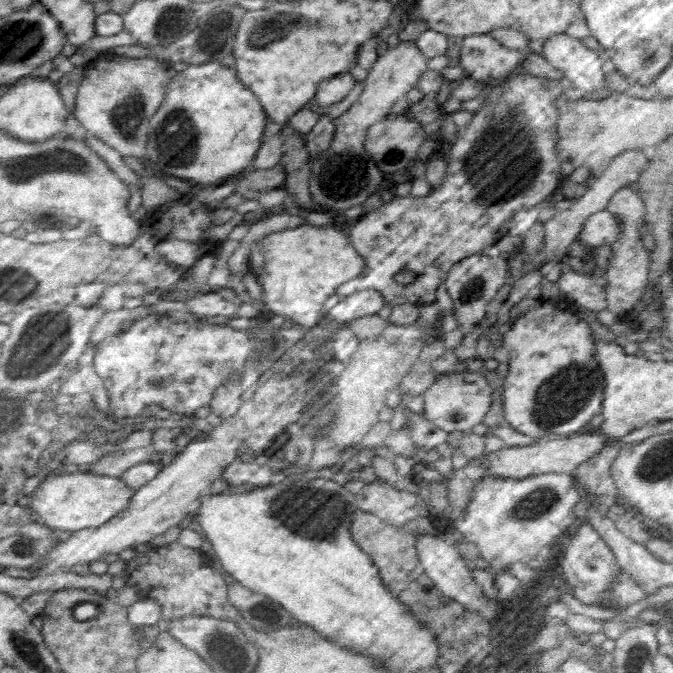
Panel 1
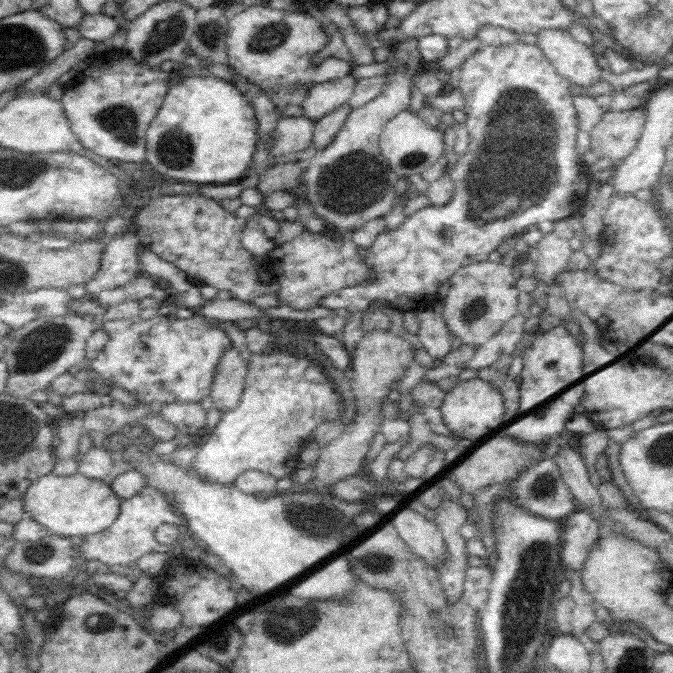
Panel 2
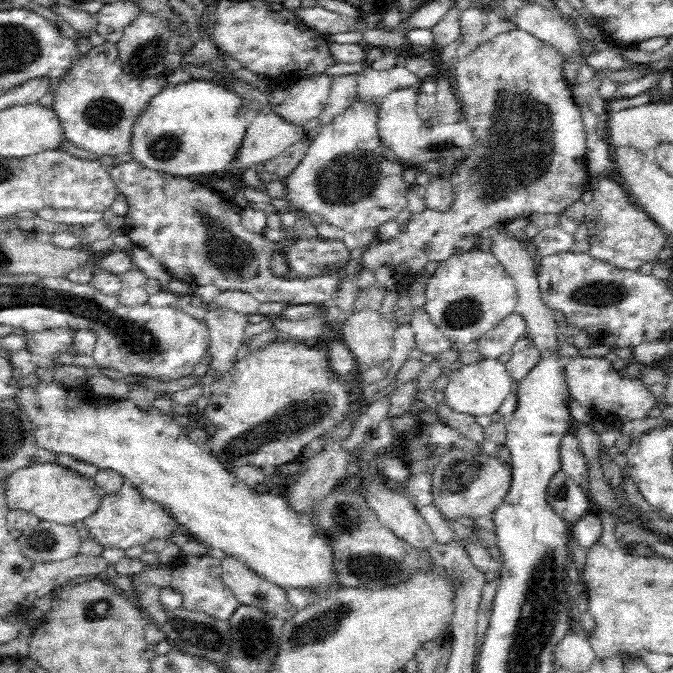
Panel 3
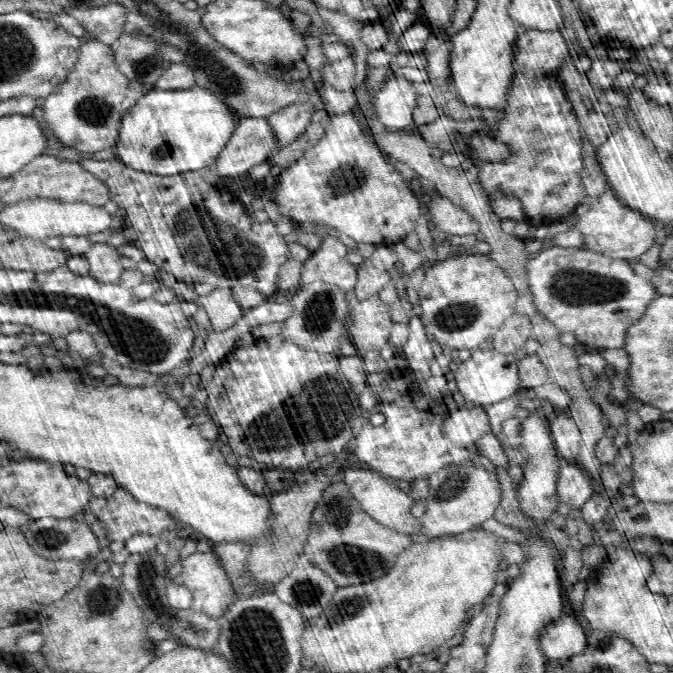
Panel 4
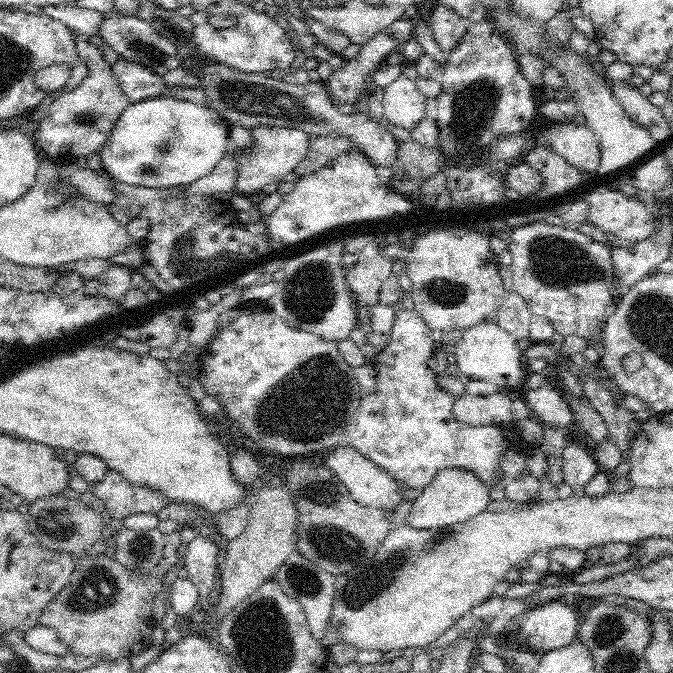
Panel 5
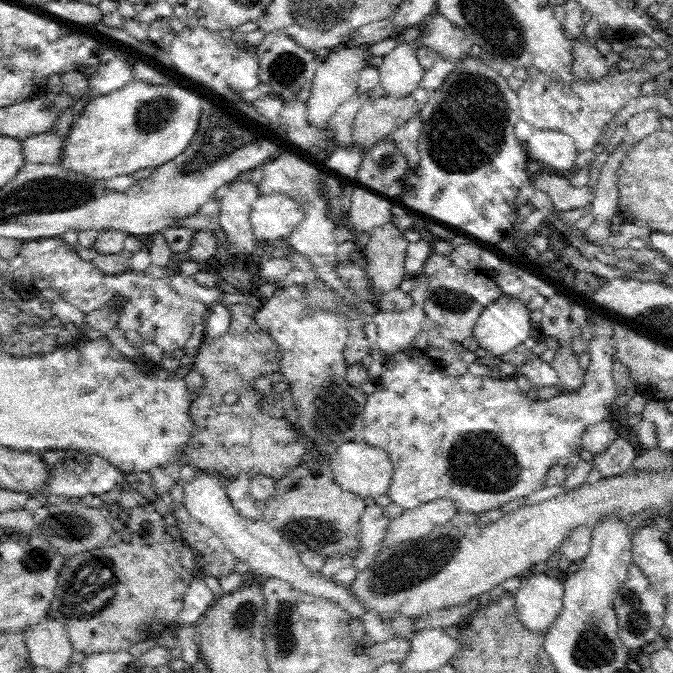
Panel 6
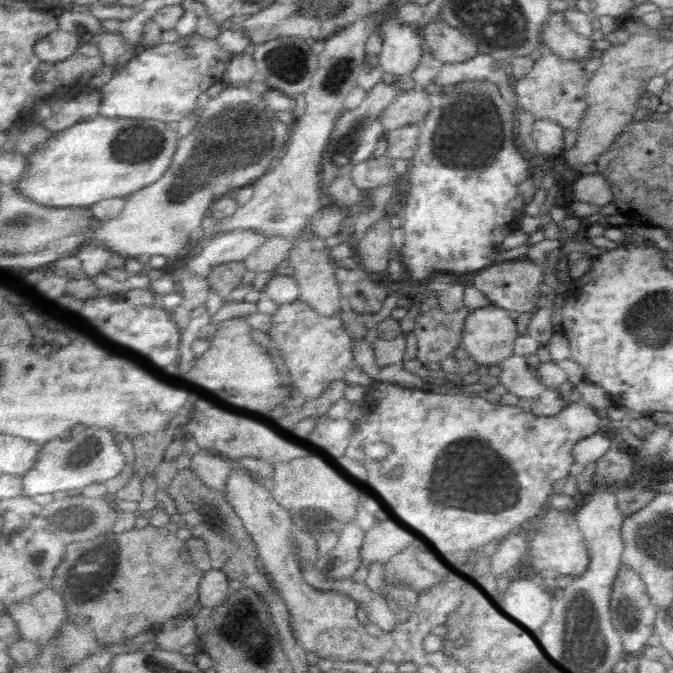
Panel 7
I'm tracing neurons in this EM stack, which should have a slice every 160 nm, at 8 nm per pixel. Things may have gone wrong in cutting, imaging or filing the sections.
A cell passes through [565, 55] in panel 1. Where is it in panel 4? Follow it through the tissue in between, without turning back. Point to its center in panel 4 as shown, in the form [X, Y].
[534, 6]

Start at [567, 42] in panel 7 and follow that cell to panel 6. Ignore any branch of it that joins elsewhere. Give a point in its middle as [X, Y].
[589, 64]

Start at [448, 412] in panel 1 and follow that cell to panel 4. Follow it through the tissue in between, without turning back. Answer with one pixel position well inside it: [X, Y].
[488, 378]

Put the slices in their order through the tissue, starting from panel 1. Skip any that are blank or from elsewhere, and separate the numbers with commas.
1, 2, 3, 4, 5, 6, 7

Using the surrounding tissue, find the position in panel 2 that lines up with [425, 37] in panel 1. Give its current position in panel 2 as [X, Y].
[430, 44]

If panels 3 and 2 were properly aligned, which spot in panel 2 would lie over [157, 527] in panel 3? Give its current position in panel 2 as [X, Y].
[165, 537]

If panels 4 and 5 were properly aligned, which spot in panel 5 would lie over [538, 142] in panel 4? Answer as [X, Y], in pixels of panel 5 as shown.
[545, 161]

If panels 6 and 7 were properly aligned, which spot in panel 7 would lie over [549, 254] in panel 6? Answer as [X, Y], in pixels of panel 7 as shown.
[551, 246]

